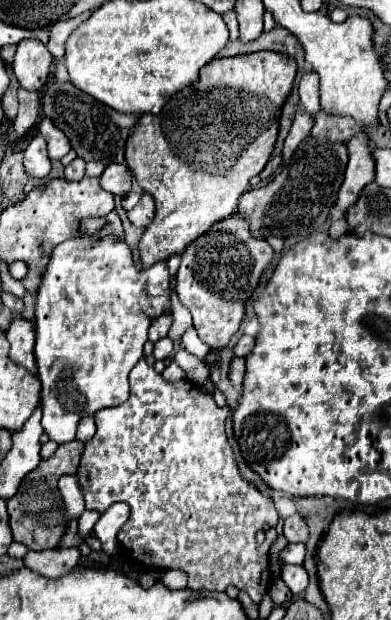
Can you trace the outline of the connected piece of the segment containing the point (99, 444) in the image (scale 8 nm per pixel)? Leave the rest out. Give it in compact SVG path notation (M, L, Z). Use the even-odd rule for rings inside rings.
M143 358L129 372L129 384L131 384L131 394L129 394L129 400L125 404L115 406L115 408L107 408L107 410L101 410L101 412L95 414L97 434L93 436L91 442L85 444L85 450L83 450L83 456L81 456L81 464L79 464L79 470L77 470L79 486L83 488L83 494L85 494L85 506L89 510L99 510L103 514L115 502L129 504L131 516L123 524L123 528L119 530L117 538L123 544L125 554L133 556L135 562L141 562L143 566L147 566L147 564L149 566L151 564L157 566L159 564L165 570L169 570L169 568L185 570L187 576L189 576L189 588L193 588L193 590L205 590L207 588L207 590L223 592L227 586L237 586L237 588L245 590L255 604L259 604L261 596L265 594L265 590L269 586L269 578L271 578L269 568L267 568L269 566L269 548L277 540L275 524L277 524L279 516L277 516L277 510L273 506L273 500L263 496L257 488L253 488L247 480L241 478L233 448L229 446L229 440L227 440L227 434L225 434L225 420L231 414L229 406L223 406L223 408L217 406L209 394L205 394L199 386L195 386L191 382L185 382L185 380L167 382L167 380L163 380L153 368L147 366L147 362ZM257 534L263 534L263 542L257 540Z

